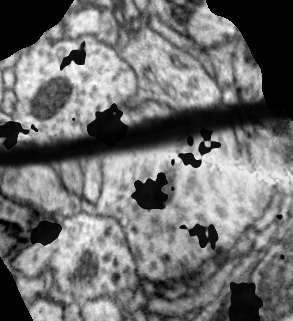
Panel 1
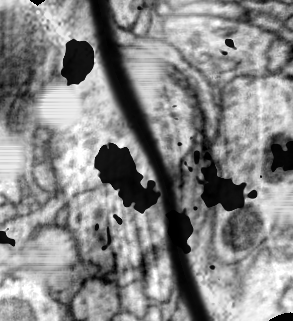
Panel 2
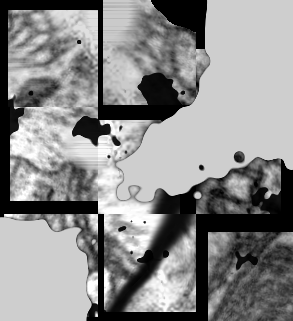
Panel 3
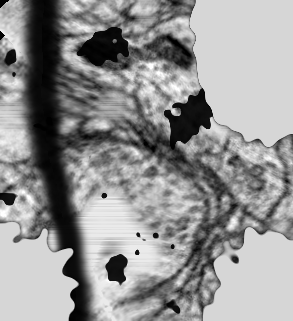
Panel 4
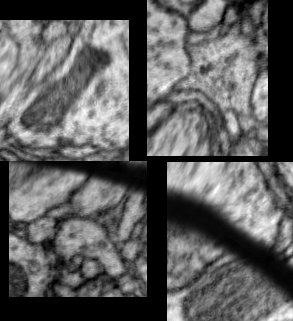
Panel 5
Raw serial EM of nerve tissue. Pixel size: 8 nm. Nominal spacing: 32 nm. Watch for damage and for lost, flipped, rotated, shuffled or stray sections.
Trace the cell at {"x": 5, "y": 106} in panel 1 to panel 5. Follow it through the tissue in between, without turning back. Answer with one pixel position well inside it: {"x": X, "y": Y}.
{"x": 59, "y": 51}

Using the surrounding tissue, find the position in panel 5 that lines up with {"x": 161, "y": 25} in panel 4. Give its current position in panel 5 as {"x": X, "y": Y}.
{"x": 78, "y": 37}

